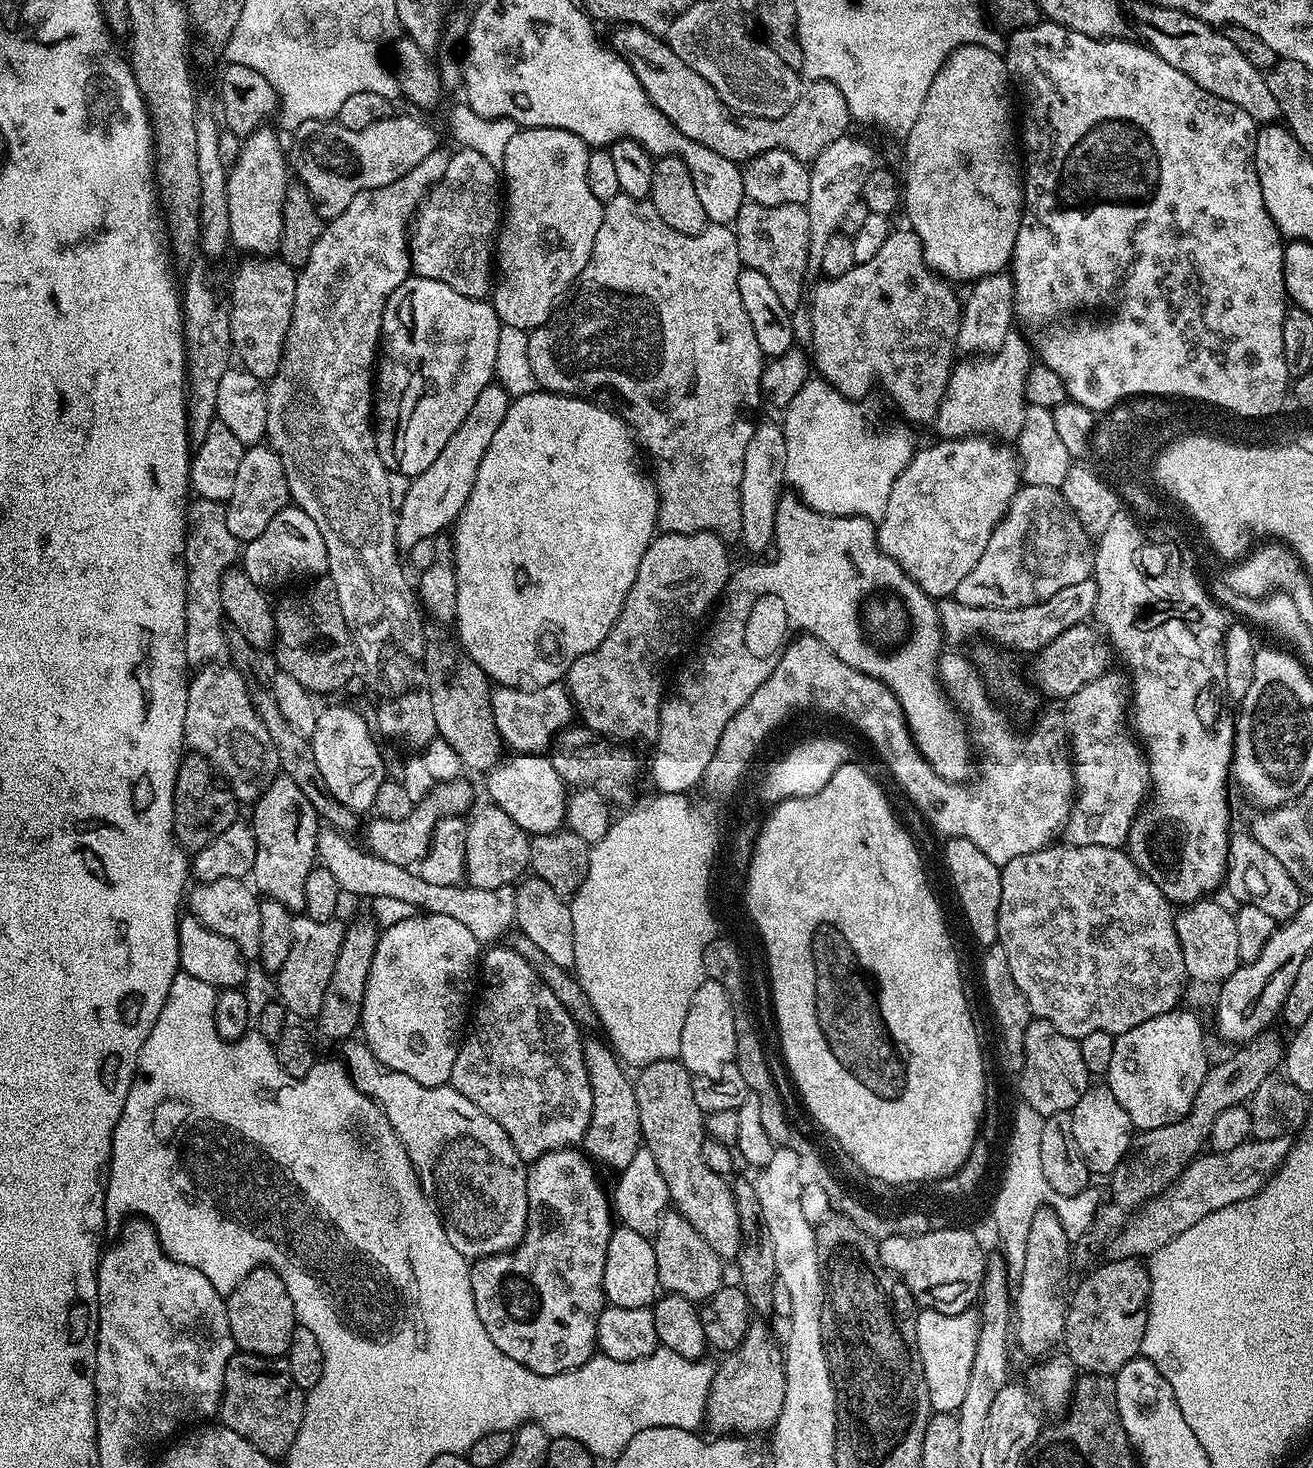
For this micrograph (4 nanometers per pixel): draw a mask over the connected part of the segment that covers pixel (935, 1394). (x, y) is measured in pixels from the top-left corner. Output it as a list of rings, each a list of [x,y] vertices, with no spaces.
[[[929,1308],[917,1311],[916,1345],[926,1386],[930,1390],[933,1413],[956,1414],[962,1406],[978,1347],[979,1326],[979,1315],[972,1310],[958,1314],[938,1314]]]

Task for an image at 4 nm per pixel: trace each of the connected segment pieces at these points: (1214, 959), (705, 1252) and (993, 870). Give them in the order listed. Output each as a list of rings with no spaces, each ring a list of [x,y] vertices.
[[[1212,898],[1197,900],[1195,904],[1181,907],[1175,917],[1178,942],[1189,977],[1193,981],[1201,980],[1204,984],[1216,986],[1230,978],[1230,974],[1240,968],[1242,961],[1238,954],[1236,917],[1214,901]]]
[[[669,1210],[664,1213],[652,1245],[658,1262],[658,1282],[665,1293],[673,1292],[687,1300],[703,1302],[725,1283],[725,1265],[720,1256],[710,1250],[706,1238],[702,1238],[702,1234],[698,1234],[698,1230],[694,1230],[694,1226],[690,1226],[680,1212]]]
[[[954,836],[943,841],[944,864],[956,891],[956,900],[964,911],[964,920],[972,931],[972,936],[983,946],[991,946],[998,941],[998,906],[1002,902],[1001,865],[990,862],[974,842],[964,836]]]

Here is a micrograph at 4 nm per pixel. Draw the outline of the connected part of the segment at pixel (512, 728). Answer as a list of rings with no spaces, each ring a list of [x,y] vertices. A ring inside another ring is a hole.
[[[561,681],[527,688],[499,685],[491,691],[491,712],[501,741],[519,755],[545,753],[555,733],[569,727],[576,716],[572,697]]]

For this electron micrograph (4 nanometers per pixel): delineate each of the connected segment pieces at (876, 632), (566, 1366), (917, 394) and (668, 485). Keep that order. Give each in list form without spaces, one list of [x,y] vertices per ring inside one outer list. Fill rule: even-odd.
[[[784,494],[777,504],[774,530],[776,561],[740,568],[737,572],[735,569],[729,575],[728,587],[722,593],[724,612],[717,614],[696,653],[681,666],[676,676],[676,689],[673,692],[671,689],[661,703],[660,730],[654,737],[656,753],[652,756],[655,791],[688,794],[695,784],[703,781],[726,722],[750,702],[756,687],[766,682],[774,670],[778,653],[789,639],[788,628],[792,634],[804,633],[818,638],[831,652],[838,654],[846,666],[882,682],[896,695],[912,740],[925,762],[943,780],[967,781],[973,775],[972,768],[974,772],[974,745],[965,717],[958,714],[938,675],[940,644],[943,645],[945,639],[940,631],[937,601],[924,593],[894,558],[880,551],[876,541],[877,525],[873,521],[827,516],[808,507],[799,496]]]
[[[576,1146],[560,1148],[556,1152],[547,1152],[539,1156],[537,1160],[531,1161],[528,1168],[528,1185],[526,1186],[528,1225],[524,1231],[524,1240],[510,1252],[502,1252],[499,1256],[486,1256],[483,1260],[475,1261],[471,1265],[474,1306],[478,1310],[478,1318],[482,1318],[482,1326],[486,1326],[486,1334],[490,1334],[494,1346],[498,1346],[498,1350],[502,1350],[502,1354],[506,1354],[506,1358],[514,1358],[514,1362],[534,1370],[534,1374],[549,1376],[581,1368],[597,1351],[598,1318],[604,1313],[606,1307],[602,1274],[606,1268],[606,1246],[614,1231],[614,1212],[610,1207],[609,1193],[606,1188],[604,1192],[599,1178],[596,1177],[595,1167],[597,1168],[597,1165]]]
[[[910,230],[904,232],[889,231],[886,243],[882,245],[882,250],[878,250],[874,261],[874,269],[876,268],[876,284],[846,284],[848,282],[823,282],[816,288],[816,293],[810,298],[812,310],[812,326],[813,334],[810,341],[812,352],[810,356],[811,363],[818,371],[819,379],[828,383],[832,388],[837,388],[843,396],[849,399],[863,399],[864,395],[871,390],[876,380],[880,380],[882,387],[888,391],[893,402],[900,407],[900,412],[905,421],[909,425],[917,426],[916,424],[931,425],[938,414],[938,406],[944,397],[944,391],[948,385],[948,380],[952,377],[952,369],[954,367],[954,359],[952,355],[957,355],[956,339],[958,338],[958,326],[960,325],[960,309],[962,307],[961,297],[956,297],[956,292],[951,283],[945,280],[944,277],[936,275],[933,269],[928,267],[924,261],[924,251],[922,250],[922,242]]]
[[[621,194],[604,204],[604,217],[602,226],[598,226],[598,238],[594,238],[594,250],[566,299],[556,305],[545,324],[531,329],[529,335],[530,367],[537,385],[543,391],[592,398],[599,388],[608,387],[616,392],[618,399],[624,400],[622,415],[634,433],[635,443],[641,449],[648,448],[652,455],[651,471],[654,473],[656,492],[660,495],[658,524],[664,532],[715,532],[725,538],[736,538],[740,534],[742,510],[739,484],[743,476],[743,455],[754,427],[752,411],[762,404],[760,379],[766,363],[765,354],[758,346],[758,338],[754,338],[754,326],[750,326],[746,306],[742,306],[742,298],[738,294],[741,267],[736,233],[729,225],[709,223],[698,235],[687,236],[678,230],[670,230],[670,226],[658,218],[658,210],[654,210],[651,199],[639,200]]]

